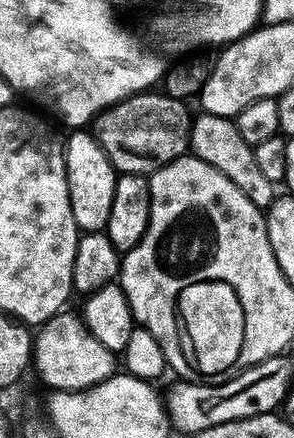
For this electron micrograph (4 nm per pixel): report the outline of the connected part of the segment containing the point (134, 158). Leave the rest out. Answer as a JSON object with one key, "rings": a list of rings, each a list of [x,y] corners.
{"rings":[[[143,91],[118,101],[110,108],[102,110],[92,122],[92,132],[100,147],[108,155],[119,174],[141,173],[149,175],[160,167],[172,163],[178,157],[187,156],[190,149],[190,122],[192,113],[186,110],[187,102],[170,97],[165,91]]]}

